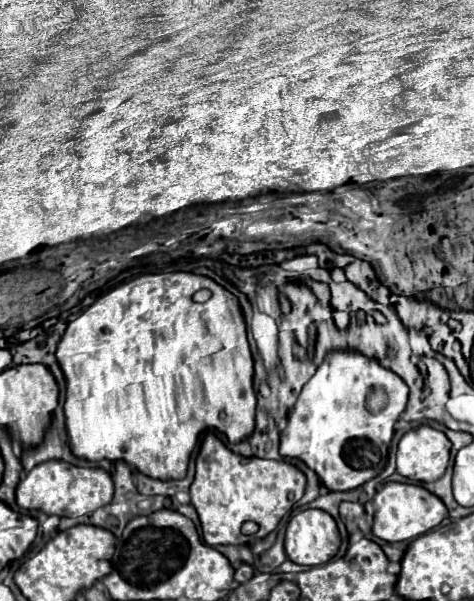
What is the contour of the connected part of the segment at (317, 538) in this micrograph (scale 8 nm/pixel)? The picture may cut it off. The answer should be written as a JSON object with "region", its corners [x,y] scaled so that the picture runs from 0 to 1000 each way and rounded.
{"region":[[[643,847],[627,854],[601,887],[601,917],[618,937],[681,940],[715,917],[719,894],[707,864],[677,847]]]}

